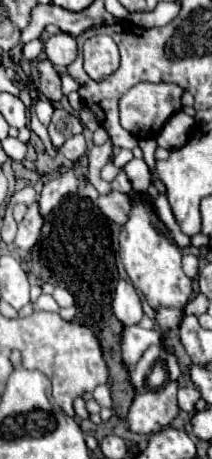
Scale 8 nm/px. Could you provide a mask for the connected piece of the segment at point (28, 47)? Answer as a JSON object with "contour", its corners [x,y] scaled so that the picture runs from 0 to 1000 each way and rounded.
{"contour":[[[160,85],[160,89],[132,89],[113,102],[104,102],[104,111],[113,111],[113,124],[132,129],[132,133],[151,133],[151,129],[170,129],[179,120],[189,120],[189,111],[208,107],[208,94],[198,94],[198,85]]]}

